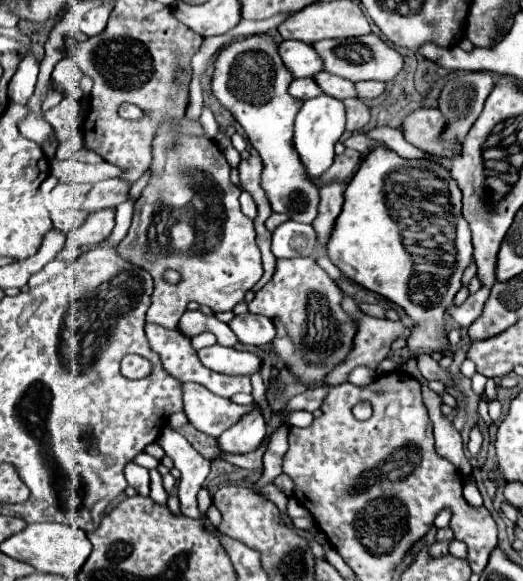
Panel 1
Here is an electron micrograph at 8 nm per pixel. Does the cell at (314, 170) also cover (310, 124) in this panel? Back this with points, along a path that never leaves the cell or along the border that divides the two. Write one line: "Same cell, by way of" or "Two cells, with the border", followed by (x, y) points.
Same cell, by way of (305, 137)

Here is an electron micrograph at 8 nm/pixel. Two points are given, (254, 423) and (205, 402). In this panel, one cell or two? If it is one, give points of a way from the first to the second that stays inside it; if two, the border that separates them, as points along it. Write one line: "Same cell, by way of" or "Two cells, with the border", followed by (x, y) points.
Two cells, with the border (217, 440), (224, 431), (236, 425), (242, 417), (249, 415), (249, 412), (254, 412), (258, 408)

